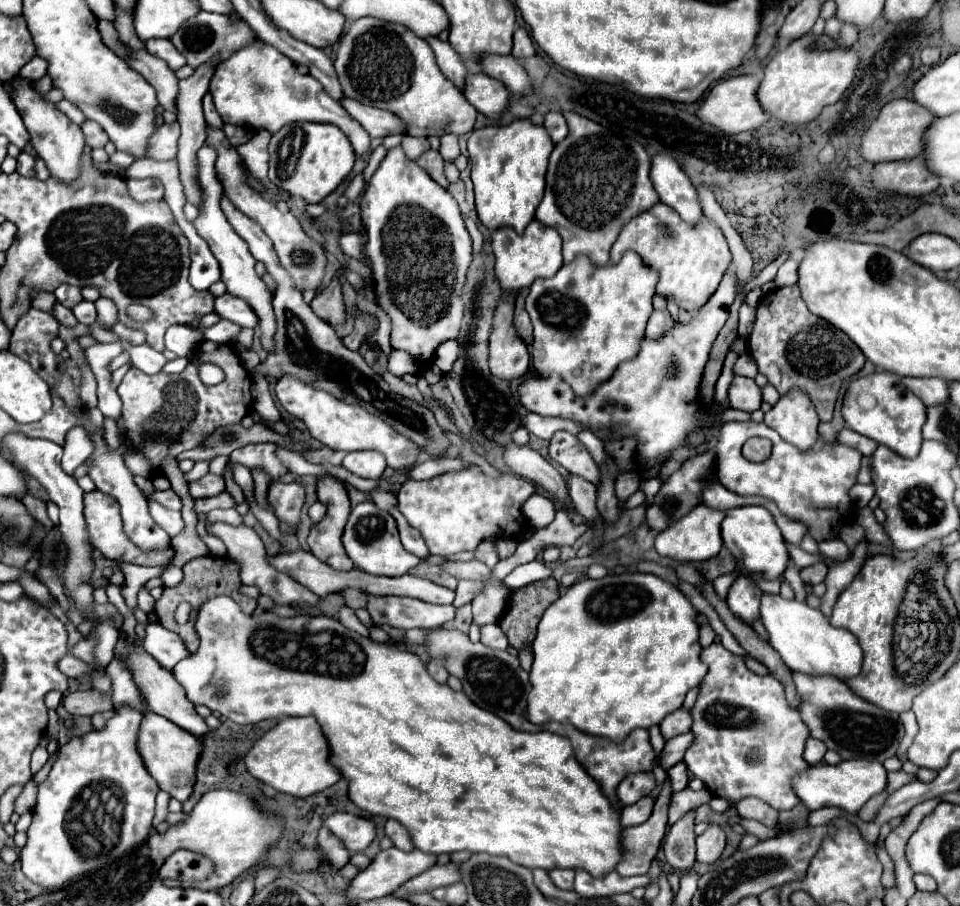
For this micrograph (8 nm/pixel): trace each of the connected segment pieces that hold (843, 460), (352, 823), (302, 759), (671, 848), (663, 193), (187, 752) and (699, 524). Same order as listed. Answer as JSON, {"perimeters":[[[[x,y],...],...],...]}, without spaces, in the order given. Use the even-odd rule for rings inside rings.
{"perimeters":[[[[730,421],[720,429],[720,439],[716,445],[716,477],[732,493],[742,497],[760,495],[774,501],[780,513],[792,521],[808,527],[808,535],[814,541],[838,539],[840,529],[854,519],[850,487],[858,481],[862,455],[854,447],[842,445],[840,441],[826,443],[822,437],[812,449],[800,451],[788,445],[774,429],[764,423],[754,421]],[[752,437],[766,437],[774,443],[772,455],[762,463],[752,463],[742,457],[742,445]]],[[[334,813],[324,825],[342,839],[342,843],[350,849],[350,853],[364,851],[372,839],[376,837],[376,825],[372,819],[364,819],[352,813]]],[[[286,717],[274,729],[270,729],[246,755],[246,767],[250,775],[266,785],[294,795],[308,797],[342,779],[340,771],[330,761],[330,745],[316,717]]],[[[694,811],[676,821],[664,839],[664,857],[674,871],[690,871],[696,861]]],[[[658,153],[652,157],[650,179],[654,189],[666,205],[676,209],[680,217],[688,223],[696,223],[702,217],[702,207],[688,175],[680,169],[678,161],[668,153]]],[[[146,711],[144,719],[140,723],[136,747],[146,765],[146,771],[154,777],[158,787],[162,791],[166,791],[170,797],[178,799],[180,803],[186,801],[188,795],[192,793],[192,785],[194,785],[194,769],[196,769],[198,753],[200,753],[200,739],[182,731],[172,721],[160,717],[152,711]]],[[[704,503],[696,505],[688,515],[684,515],[682,519],[670,523],[664,531],[660,531],[656,535],[656,551],[662,557],[674,559],[678,563],[692,563],[692,561],[706,561],[714,555],[718,555],[718,551],[722,549],[722,537],[720,537],[720,523],[724,519],[724,511],[722,509],[712,509]]]]}

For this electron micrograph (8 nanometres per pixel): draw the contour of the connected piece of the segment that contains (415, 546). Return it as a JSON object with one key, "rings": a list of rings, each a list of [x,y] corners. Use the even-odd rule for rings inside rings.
{"rings":[[[396,507],[390,509],[390,515],[392,515],[392,517],[396,519],[396,523],[398,523],[398,531],[400,531],[400,539],[402,539],[404,549],[410,551],[410,553],[414,553],[414,555],[418,555],[420,559],[426,559],[426,557],[430,555],[430,551],[428,551],[424,539],[420,537],[420,533],[416,533],[416,529],[412,529],[412,527],[408,525],[408,521],[404,519],[404,515],[402,515]]]}

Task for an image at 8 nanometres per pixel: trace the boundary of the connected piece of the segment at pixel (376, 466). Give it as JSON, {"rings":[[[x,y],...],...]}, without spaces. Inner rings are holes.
{"rings":[[[354,451],[346,453],[342,467],[364,479],[380,479],[386,469],[386,461],[384,455],[376,451]]]}

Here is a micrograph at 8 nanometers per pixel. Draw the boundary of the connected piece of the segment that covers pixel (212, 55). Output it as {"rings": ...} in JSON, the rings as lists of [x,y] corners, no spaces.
{"rings":[[[200,11],[196,17],[188,19],[172,37],[170,41],[176,45],[176,49],[188,59],[190,67],[200,67],[204,63],[214,63],[218,65],[220,61],[226,61],[228,57],[232,57],[232,53],[252,45],[256,41],[256,35],[252,33],[252,29],[248,27],[246,21],[238,19],[230,19],[228,15],[216,15],[216,13],[208,13],[208,11]]]}

